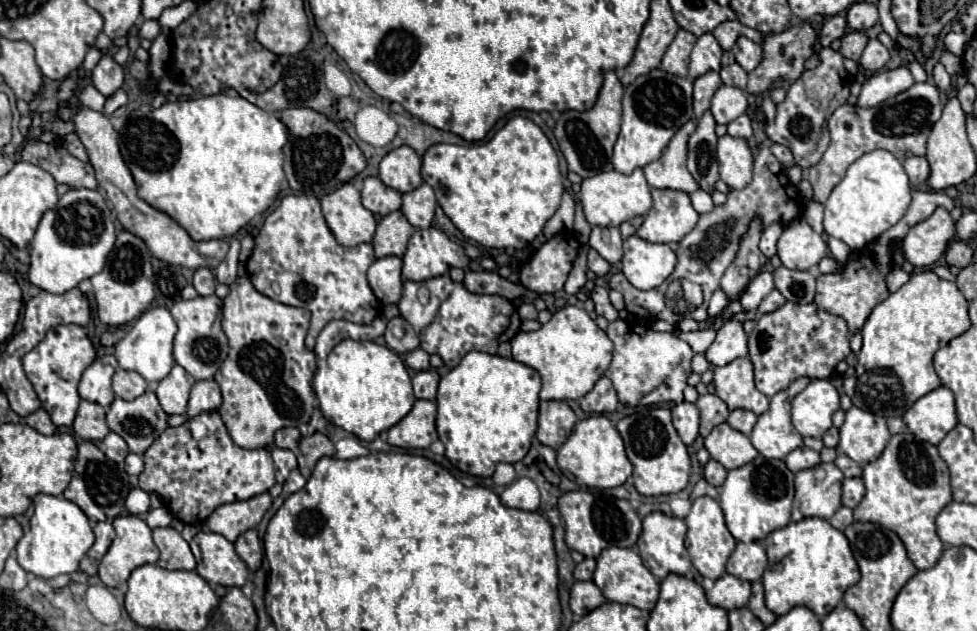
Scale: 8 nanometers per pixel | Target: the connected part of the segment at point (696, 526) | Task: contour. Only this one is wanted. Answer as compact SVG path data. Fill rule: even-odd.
M699 497L695 499L687 519L687 535L685 535L685 547L689 551L689 557L695 565L695 569L709 579L719 579L725 573L725 563L729 559L729 555L733 553L737 541L735 537L729 533L727 525L725 525L725 517L723 511L719 507L719 503L713 497Z

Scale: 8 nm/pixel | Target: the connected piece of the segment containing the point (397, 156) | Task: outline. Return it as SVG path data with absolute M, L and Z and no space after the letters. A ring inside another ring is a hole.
M407 145L389 151L379 165L379 179L399 193L417 189L423 183L419 155Z

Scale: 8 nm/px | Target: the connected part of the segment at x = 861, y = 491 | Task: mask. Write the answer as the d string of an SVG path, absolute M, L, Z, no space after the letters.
M859 477L843 481L843 505L845 507L855 509L859 505L859 501L863 499L863 495L865 495L865 485Z

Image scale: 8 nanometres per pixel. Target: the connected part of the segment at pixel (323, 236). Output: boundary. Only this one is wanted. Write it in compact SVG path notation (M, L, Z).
M287 195L265 219L255 237L255 247L247 261L247 273L259 293L279 303L311 311L311 329L305 337L305 345L307 349L313 349L319 331L329 321L345 319L367 325L381 313L381 303L373 295L365 275L373 261L375 255L371 243L355 247L343 247L337 243L315 197Z

